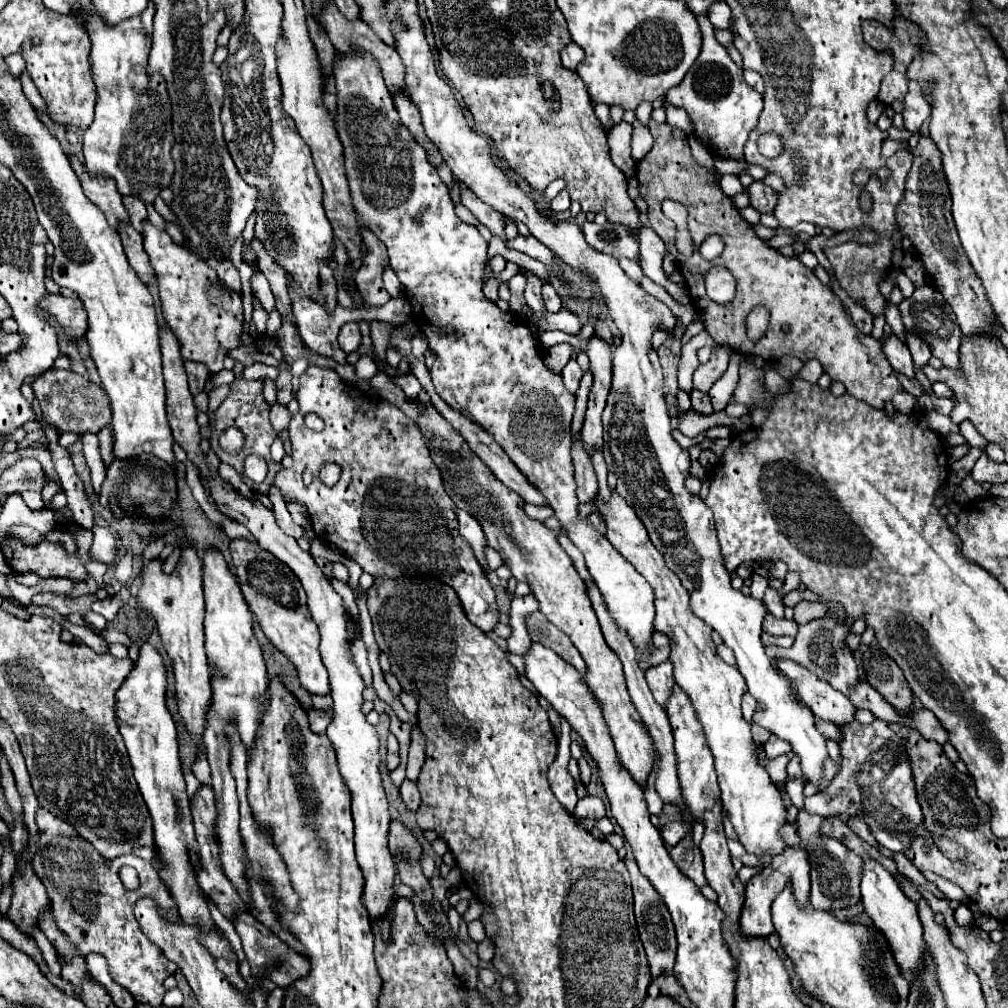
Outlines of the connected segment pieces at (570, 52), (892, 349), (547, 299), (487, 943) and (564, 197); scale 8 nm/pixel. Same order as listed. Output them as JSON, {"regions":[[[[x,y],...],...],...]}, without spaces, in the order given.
{"regions":[[[[570,42],[564,50],[562,50],[562,64],[568,70],[576,70],[576,66],[582,62],[584,58],[584,50],[580,50],[580,46],[576,46],[574,42]]],[[[892,334],[892,336],[888,336],[888,338],[884,338],[884,340],[882,340],[882,352],[886,354],[888,362],[892,364],[892,368],[894,368],[896,372],[906,374],[908,378],[912,378],[912,376],[914,376],[910,350],[906,348],[906,344],[904,344],[900,338],[896,338],[894,334]]],[[[552,284],[542,286],[542,298],[544,298],[544,306],[548,312],[558,312],[562,308],[562,300]]],[[[490,938],[478,942],[478,958],[488,962],[488,960],[492,960],[492,956],[494,956],[494,942]]],[[[562,190],[562,192],[550,202],[550,208],[552,208],[552,212],[564,212],[564,210],[568,210],[568,208],[570,208],[570,196],[568,196],[568,192]]]]}

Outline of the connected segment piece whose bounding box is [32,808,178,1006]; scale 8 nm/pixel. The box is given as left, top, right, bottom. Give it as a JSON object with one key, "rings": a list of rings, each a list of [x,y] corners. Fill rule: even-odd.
{"rings":[[[38,808],[36,824],[38,824],[38,850],[34,854],[32,866],[36,876],[48,890],[46,894],[50,898],[56,926],[60,926],[60,930],[64,930],[64,934],[72,940],[76,954],[104,956],[112,980],[124,986],[128,992],[132,992],[138,1004],[160,1006],[164,998],[162,982],[170,974],[174,974],[176,964],[170,962],[162,954],[162,950],[144,936],[134,916],[134,904],[146,896],[160,900],[160,908],[166,916],[170,916],[172,920],[178,918],[176,904],[172,902],[168,890],[160,882],[156,868],[150,862],[144,862],[142,858],[132,854],[114,860],[102,858],[96,852],[96,848],[88,844],[88,840],[76,834],[74,826],[68,826],[66,822],[62,822],[44,808]],[[124,864],[136,868],[140,874],[140,888],[134,892],[128,892],[118,878],[118,870]],[[140,980],[142,980],[142,992],[140,992]]]}

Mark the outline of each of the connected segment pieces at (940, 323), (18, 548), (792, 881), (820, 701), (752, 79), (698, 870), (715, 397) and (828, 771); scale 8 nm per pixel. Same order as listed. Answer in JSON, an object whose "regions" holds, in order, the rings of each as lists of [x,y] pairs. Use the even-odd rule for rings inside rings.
{"regions":[[[[932,286],[916,288],[910,298],[904,298],[898,304],[898,310],[900,310],[904,326],[912,334],[920,336],[930,346],[932,356],[942,360],[944,368],[952,368],[952,370],[960,368],[960,342],[962,342],[962,334],[960,334],[958,322],[956,322],[956,318],[952,314],[952,308],[944,302],[942,294],[938,294]]],[[[76,530],[76,540],[78,540],[78,554],[76,556],[70,556],[66,554],[66,550],[60,546],[60,544],[54,544],[54,542],[42,542],[38,546],[26,546],[22,544],[20,540],[16,538],[4,538],[2,542],[2,552],[6,556],[6,562],[10,564],[10,568],[14,572],[34,572],[42,578],[68,578],[68,580],[74,580],[74,582],[80,582],[80,580],[86,580],[86,568],[84,568],[84,562],[88,562],[88,548],[92,544],[92,532],[90,530]]],[[[788,846],[784,854],[778,854],[770,866],[766,866],[760,874],[756,874],[748,884],[746,884],[746,902],[742,908],[742,918],[740,918],[740,928],[744,936],[768,937],[774,932],[774,924],[770,918],[770,904],[774,898],[784,890],[786,886],[792,886],[796,902],[804,906],[810,898],[810,862],[808,862],[808,852],[804,846]]],[[[778,658],[776,662],[780,670],[792,680],[792,684],[798,690],[798,696],[808,704],[814,716],[828,720],[838,728],[848,726],[848,722],[854,720],[856,706],[852,706],[852,702],[844,694],[834,690],[828,682],[820,680],[816,674],[808,672],[804,666],[792,660]]],[[[744,70],[744,78],[746,78],[746,84],[750,86],[750,88],[754,88],[756,92],[764,92],[764,82],[762,82],[762,78],[760,78],[760,74],[758,72],[750,72],[750,70]]],[[[692,830],[676,846],[670,848],[670,856],[680,868],[680,872],[686,874],[690,880],[694,880],[696,886],[706,886],[704,868],[702,868],[702,852],[698,844],[694,844],[692,840]]],[[[732,352],[730,354],[730,366],[728,366],[728,370],[712,386],[712,390],[708,392],[710,394],[710,400],[712,400],[712,406],[714,406],[716,412],[720,412],[720,410],[726,408],[726,402],[732,396],[736,384],[738,384],[738,368],[740,368],[740,354],[738,352]]],[[[831,758],[826,759],[823,766],[824,779],[819,785],[819,788],[821,790],[826,789],[829,786],[830,782],[833,780],[833,778],[839,771],[839,765],[836,764],[833,760],[831,760]]]]}

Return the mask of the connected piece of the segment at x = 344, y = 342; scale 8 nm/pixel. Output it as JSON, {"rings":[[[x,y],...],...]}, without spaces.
{"rings":[[[348,322],[340,328],[340,334],[338,334],[338,344],[340,348],[348,354],[348,352],[354,352],[358,350],[362,342],[362,336],[360,336],[360,330],[358,330],[358,324],[356,322]]]}

